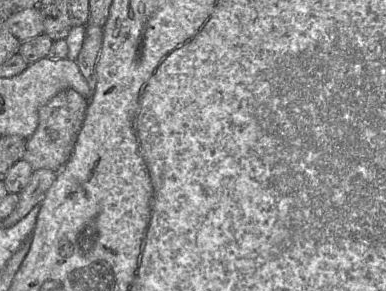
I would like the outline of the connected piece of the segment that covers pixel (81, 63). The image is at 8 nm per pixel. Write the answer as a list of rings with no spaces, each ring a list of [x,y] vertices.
[[[85,26],[85,27],[86,27],[86,35],[81,51],[77,57],[76,63],[82,75],[84,76],[84,78],[86,79],[87,83],[91,88],[91,96],[92,96],[92,91],[94,90],[94,87],[96,85],[96,63],[102,46],[104,30],[102,27],[99,26]]]

